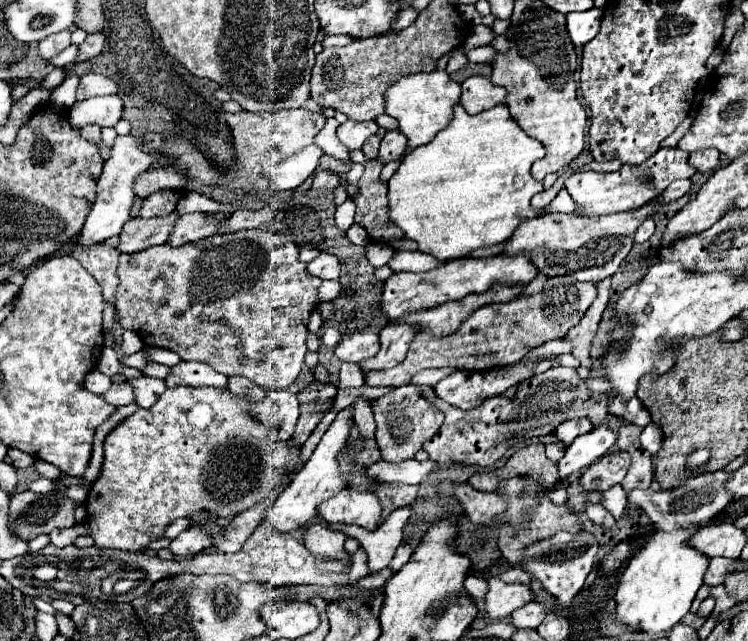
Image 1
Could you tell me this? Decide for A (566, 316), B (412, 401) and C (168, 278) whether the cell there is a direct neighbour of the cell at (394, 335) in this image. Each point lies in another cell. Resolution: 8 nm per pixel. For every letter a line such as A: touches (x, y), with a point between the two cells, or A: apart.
A: touches (400, 363)
B: apart
C: apart

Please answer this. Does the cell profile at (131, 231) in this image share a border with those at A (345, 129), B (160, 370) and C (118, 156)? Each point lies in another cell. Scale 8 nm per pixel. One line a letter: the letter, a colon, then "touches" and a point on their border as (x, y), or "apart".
A: apart
B: apart
C: touches (123, 226)

